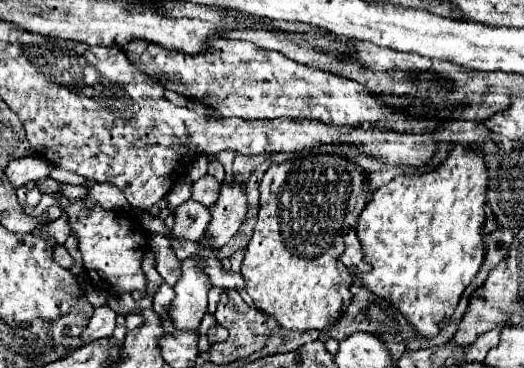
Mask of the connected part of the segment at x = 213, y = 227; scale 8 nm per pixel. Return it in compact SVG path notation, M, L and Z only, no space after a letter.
M234 177L232 183L222 183L220 197L210 207L212 221L206 229L206 235L210 237L210 247L220 249L224 243L228 243L230 237L244 223L246 211L248 203L246 203L246 193L242 189L242 181Z

